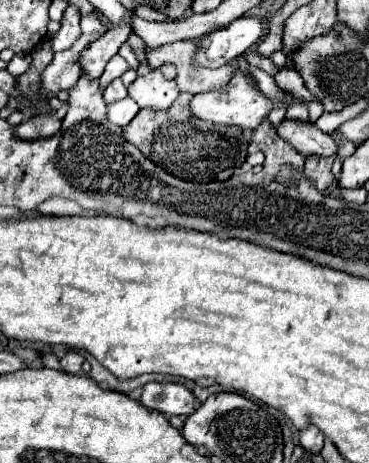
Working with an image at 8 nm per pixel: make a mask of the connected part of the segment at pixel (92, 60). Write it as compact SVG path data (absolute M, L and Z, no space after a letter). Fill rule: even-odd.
M123 21L115 29L109 29L97 41L89 43L83 49L83 53L81 53L79 61L77 61L81 65L81 69L83 69L83 77L89 77L89 81L99 79L103 69L105 69L105 65L107 65L107 61L113 55L117 55L119 47L127 41L129 33L131 33L131 27L129 27L127 21Z

